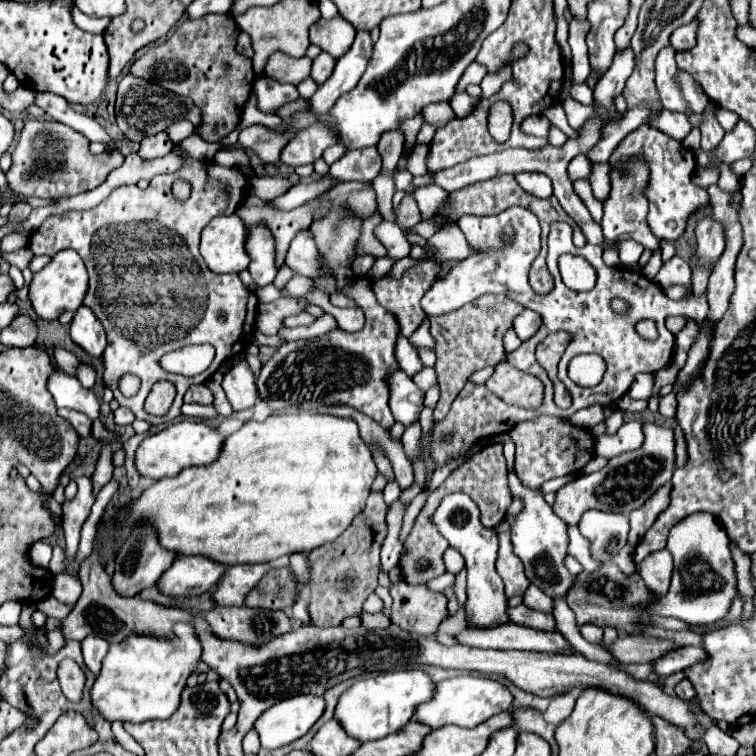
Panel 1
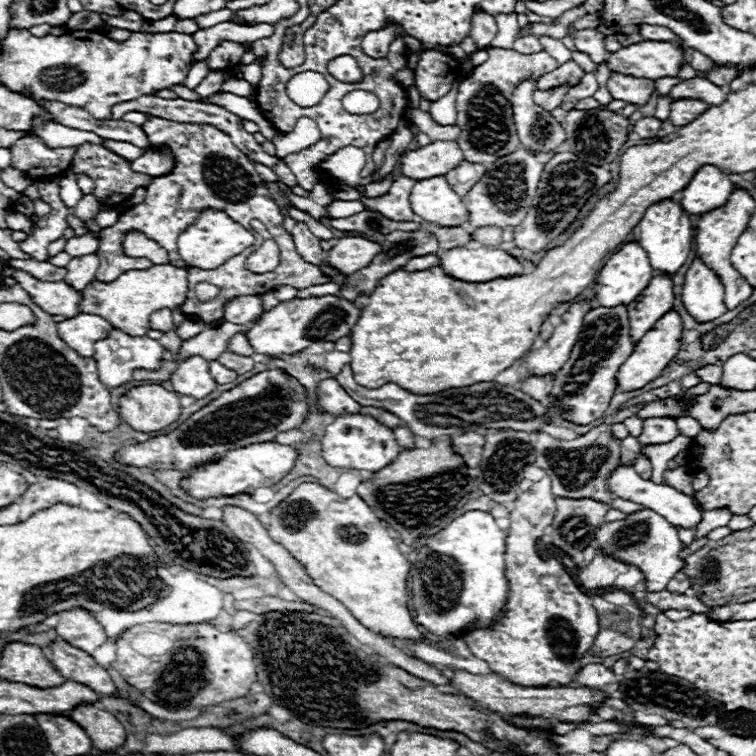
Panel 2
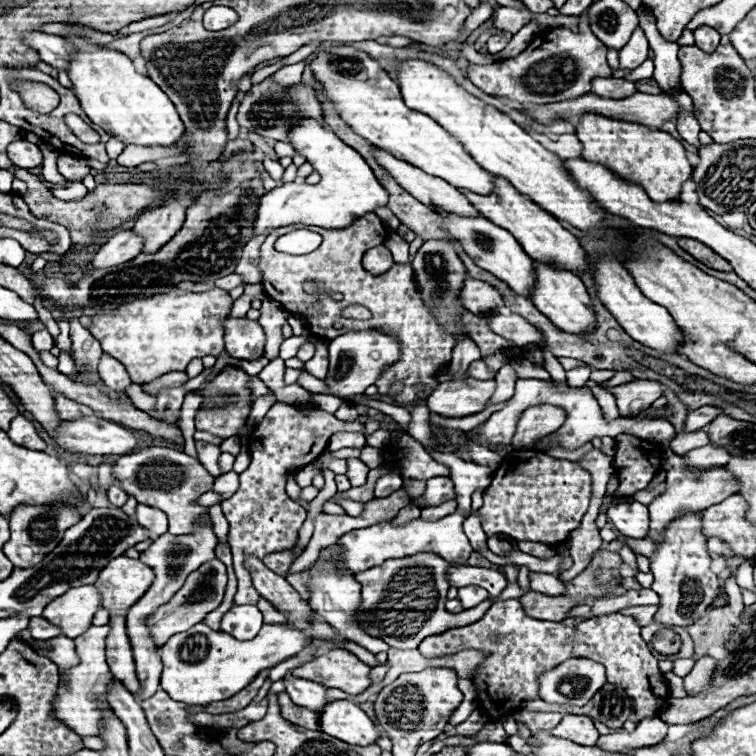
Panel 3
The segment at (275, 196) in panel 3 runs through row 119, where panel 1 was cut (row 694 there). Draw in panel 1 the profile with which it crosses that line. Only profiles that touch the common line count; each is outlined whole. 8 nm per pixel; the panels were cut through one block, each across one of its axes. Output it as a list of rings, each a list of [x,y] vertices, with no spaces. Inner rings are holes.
[[[302,694],[282,700],[268,708],[254,722],[254,730],[260,736],[260,744],[266,750],[282,748],[300,736],[304,736],[310,726],[322,716],[324,698]]]

